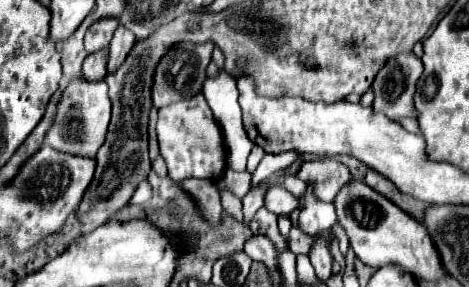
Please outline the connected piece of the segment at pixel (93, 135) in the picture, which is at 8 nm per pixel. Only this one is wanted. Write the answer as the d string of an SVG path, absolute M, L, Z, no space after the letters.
M83 75L75 77L67 89L63 91L59 103L57 103L57 115L53 129L55 135L47 135L45 145L55 147L57 151L69 151L69 153L87 153L87 157L95 157L99 147L105 141L107 127L111 119L111 101L107 95L107 83L105 81L87 81Z

